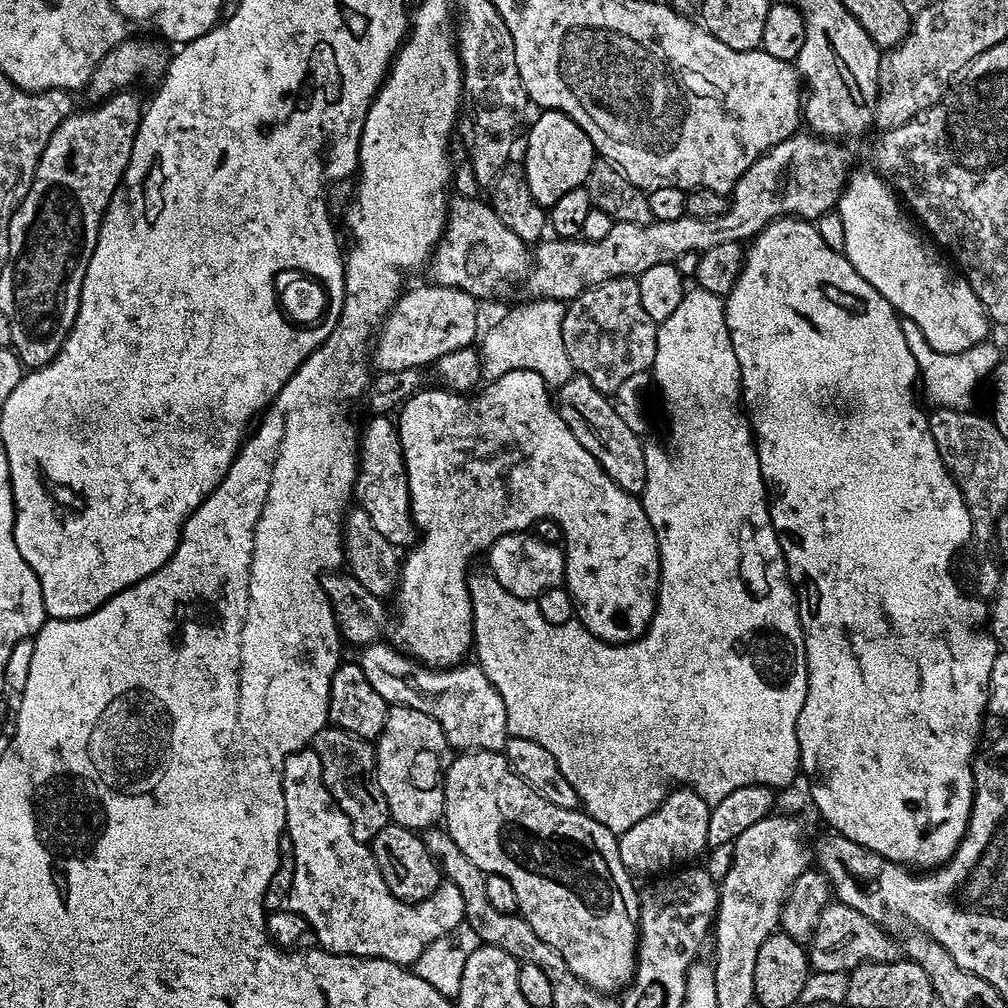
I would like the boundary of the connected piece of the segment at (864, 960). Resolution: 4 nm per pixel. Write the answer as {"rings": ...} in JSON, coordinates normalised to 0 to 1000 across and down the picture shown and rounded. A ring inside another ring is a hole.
{"rings":[[[822,895],[800,938],[803,957],[812,964],[842,965],[853,956],[878,956],[894,951],[894,934],[880,929],[877,923],[874,918],[859,911],[859,907],[851,907],[851,903],[832,895]]]}

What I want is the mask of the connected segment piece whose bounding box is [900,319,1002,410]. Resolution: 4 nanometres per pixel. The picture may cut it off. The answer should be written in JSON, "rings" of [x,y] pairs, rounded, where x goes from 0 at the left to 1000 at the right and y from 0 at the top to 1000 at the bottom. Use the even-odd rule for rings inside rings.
{"rings":[[[894,316],[893,326],[899,331],[899,343],[903,343],[903,351],[907,351],[907,359],[911,370],[912,380],[917,381],[917,389],[921,397],[929,405],[955,405],[965,404],[964,396],[968,393],[968,384],[976,376],[983,374],[988,368],[988,362],[994,356],[994,350],[984,342],[983,336],[970,339],[970,343],[962,343],[962,347],[954,347],[950,351],[935,351],[919,339],[915,327],[907,323],[907,319]]]}

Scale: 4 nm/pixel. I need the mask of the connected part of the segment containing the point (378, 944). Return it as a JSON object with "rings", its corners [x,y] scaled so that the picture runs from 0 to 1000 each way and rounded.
{"rings":[[[309,740],[284,752],[280,764],[280,788],[284,796],[284,832],[290,837],[292,847],[292,879],[284,899],[308,915],[313,936],[321,943],[334,944],[336,948],[370,948],[372,952],[409,958],[427,935],[461,916],[458,887],[449,877],[438,875],[427,891],[414,897],[400,897],[387,887],[383,875],[379,875],[379,863],[375,863],[375,855],[371,855],[368,840],[351,831],[343,808],[339,808],[327,784],[323,784],[323,776],[319,776],[319,756],[315,756],[315,748]]]}

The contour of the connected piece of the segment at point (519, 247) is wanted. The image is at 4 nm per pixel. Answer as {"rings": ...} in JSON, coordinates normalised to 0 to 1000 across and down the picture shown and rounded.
{"rings":[[[464,194],[447,195],[444,203],[444,218],[440,222],[440,233],[433,241],[433,246],[427,255],[423,270],[426,270],[428,281],[437,282],[439,285],[457,286],[468,294],[479,296],[479,294],[492,294],[511,274],[519,275],[526,265],[525,243],[505,228],[498,221],[498,216],[488,206],[487,201],[476,198],[467,198]]]}

